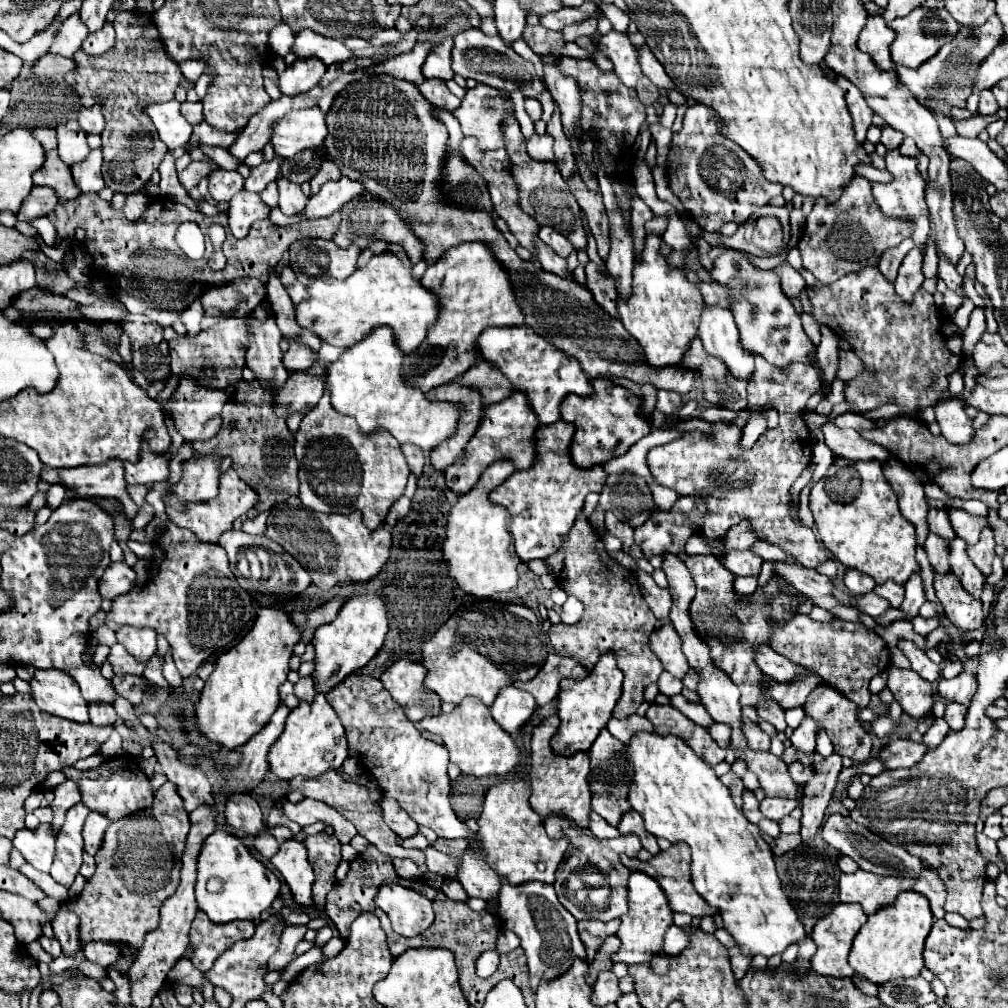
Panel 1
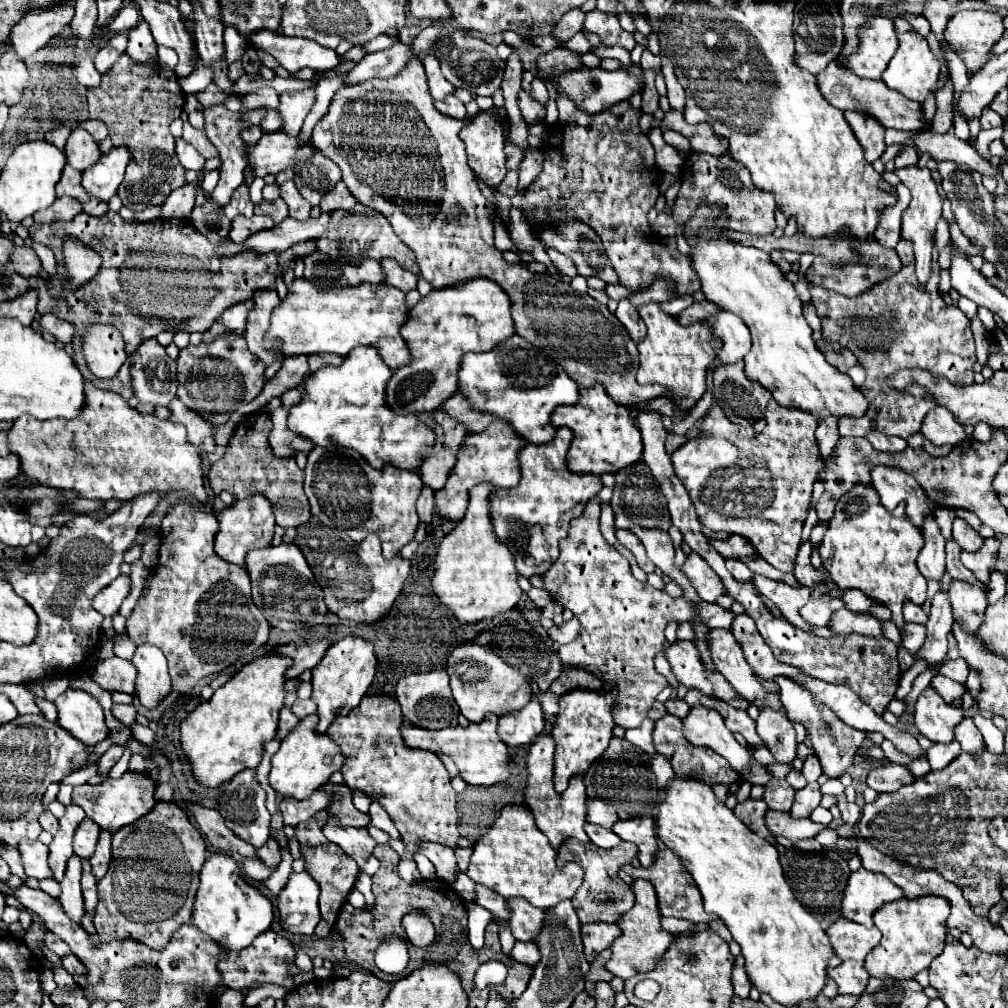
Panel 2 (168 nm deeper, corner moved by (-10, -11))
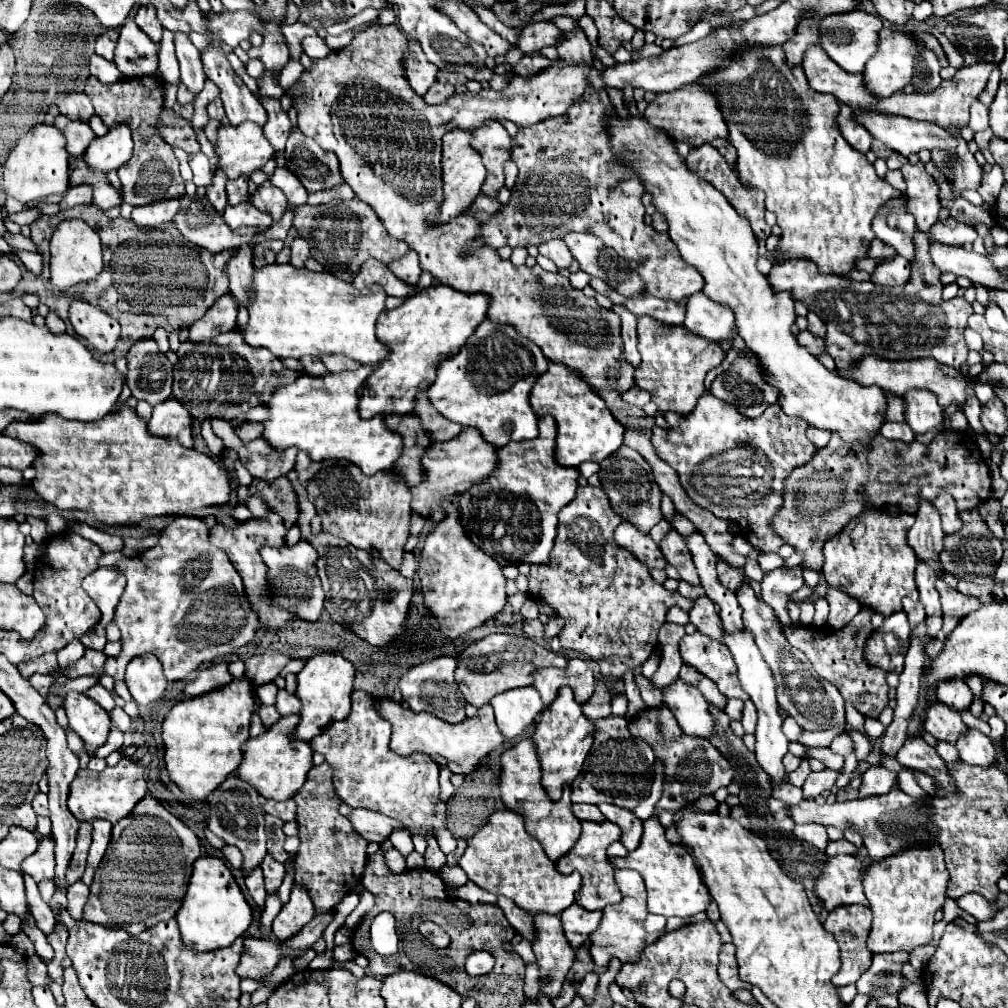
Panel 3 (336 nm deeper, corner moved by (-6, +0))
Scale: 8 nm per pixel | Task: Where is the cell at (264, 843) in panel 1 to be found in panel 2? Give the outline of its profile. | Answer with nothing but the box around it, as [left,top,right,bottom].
[241,858,271,882]

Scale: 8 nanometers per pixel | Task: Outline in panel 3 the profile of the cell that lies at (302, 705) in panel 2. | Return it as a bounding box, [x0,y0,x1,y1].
[275,689,301,715]

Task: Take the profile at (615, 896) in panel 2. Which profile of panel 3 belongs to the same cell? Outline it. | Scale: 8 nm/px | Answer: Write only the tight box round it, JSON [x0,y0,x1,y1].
[555,821,621,911]

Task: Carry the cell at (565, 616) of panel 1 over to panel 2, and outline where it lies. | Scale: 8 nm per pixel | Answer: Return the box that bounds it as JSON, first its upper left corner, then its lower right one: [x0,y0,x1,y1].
[547,620,579,644]

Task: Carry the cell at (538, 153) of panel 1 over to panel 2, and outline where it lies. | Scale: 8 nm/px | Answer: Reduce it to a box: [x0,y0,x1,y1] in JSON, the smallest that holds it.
[517,150,539,192]

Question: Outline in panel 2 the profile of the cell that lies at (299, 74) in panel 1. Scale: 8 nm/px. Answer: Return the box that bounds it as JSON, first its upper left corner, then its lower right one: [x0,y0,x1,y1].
[279,88,315,136]

